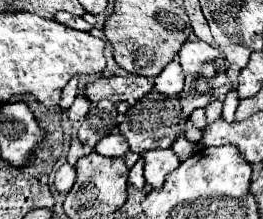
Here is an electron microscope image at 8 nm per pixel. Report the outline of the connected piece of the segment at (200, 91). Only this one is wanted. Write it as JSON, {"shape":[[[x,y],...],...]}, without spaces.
{"shape":[[[199,38],[187,40],[181,46],[179,62],[185,74],[185,88],[179,94],[179,102],[185,116],[189,116],[195,108],[205,108],[209,104],[211,90],[227,84],[227,66],[221,50]]]}

